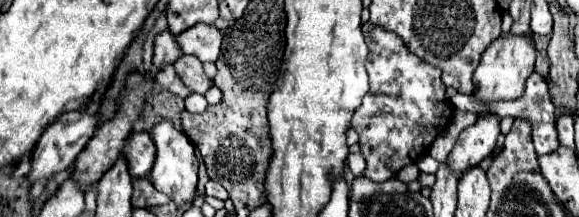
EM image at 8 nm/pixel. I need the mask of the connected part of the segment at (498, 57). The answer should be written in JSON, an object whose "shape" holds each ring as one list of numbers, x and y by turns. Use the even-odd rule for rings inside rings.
{"shape":[[511,31,493,39,481,55,481,61,475,69,475,97,481,101,499,101,499,99,517,99,525,89,525,79,533,73,535,67,535,39,531,35,515,35]]}

